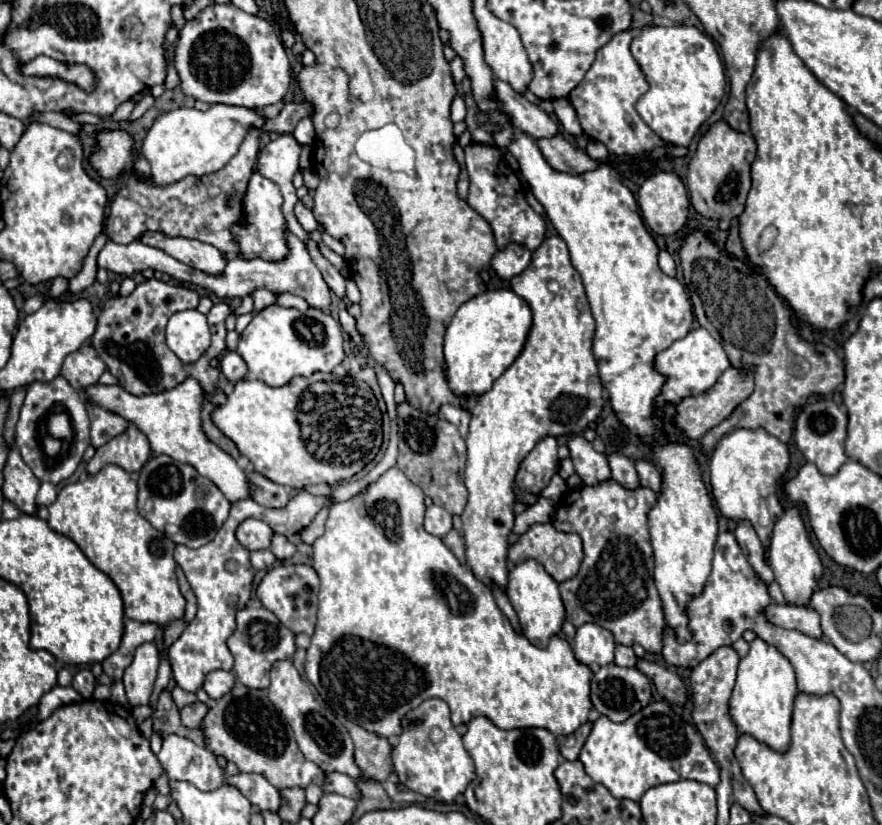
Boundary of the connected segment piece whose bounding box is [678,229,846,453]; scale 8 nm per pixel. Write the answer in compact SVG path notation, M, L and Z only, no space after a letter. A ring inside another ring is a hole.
M694 229L686 235L680 247L680 265L684 283L694 305L694 315L700 327L708 329L716 337L728 359L738 369L756 369L756 389L728 421L708 431L700 443L706 453L712 453L716 441L736 429L764 425L768 433L788 443L794 429L794 411L802 407L810 395L828 395L844 383L844 361L831 347L804 341L798 333L790 307L774 291L768 279L748 263L730 257L722 247L714 243L714 237L702 229ZM817 350L817 351L816 351Z

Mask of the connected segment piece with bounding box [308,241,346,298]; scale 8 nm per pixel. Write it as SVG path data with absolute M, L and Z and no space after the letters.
M308 241L308 251L310 251L310 257L312 261L318 265L322 277L326 279L328 287L339 297L343 298L346 296L346 279L340 275L340 271L326 259L322 257L322 253L318 251L318 245L314 241Z

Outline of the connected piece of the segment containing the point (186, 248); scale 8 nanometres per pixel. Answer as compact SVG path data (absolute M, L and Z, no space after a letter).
M148 233L148 237L142 237L140 241L152 247L160 247L162 251L176 257L178 261L198 271L204 271L212 277L222 277L228 265L228 257L220 249L202 241L184 241L182 237L170 239L170 237L164 237L162 233Z

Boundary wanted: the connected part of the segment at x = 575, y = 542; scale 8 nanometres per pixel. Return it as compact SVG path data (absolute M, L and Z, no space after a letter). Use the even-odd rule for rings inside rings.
M536 523L532 525L524 535L518 537L518 541L508 549L508 559L512 563L520 563L520 561L526 561L526 559L536 559L540 561L546 571L558 581L566 581L566 579L572 579L578 569L580 569L580 563L582 563L582 557L584 557L584 549L582 549L582 541L578 535L570 535L570 533L562 533L558 529L554 529L552 523ZM556 549L562 549L564 551L564 559L562 561L556 561L554 553Z

